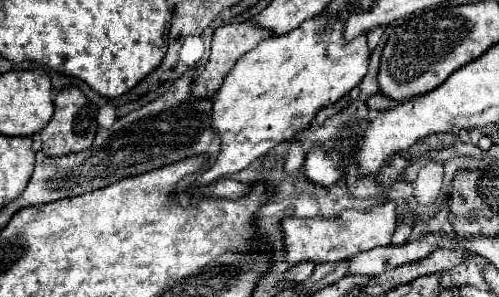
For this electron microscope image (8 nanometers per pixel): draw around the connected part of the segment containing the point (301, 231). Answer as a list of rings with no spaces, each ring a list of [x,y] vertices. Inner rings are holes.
[[[392,200],[384,202],[382,206],[374,206],[368,212],[358,210],[344,210],[336,218],[284,218],[280,222],[282,240],[284,240],[284,254],[286,262],[290,266],[296,266],[300,262],[340,262],[348,260],[350,256],[358,252],[372,250],[376,246],[388,246],[390,238],[396,230],[396,204]]]

